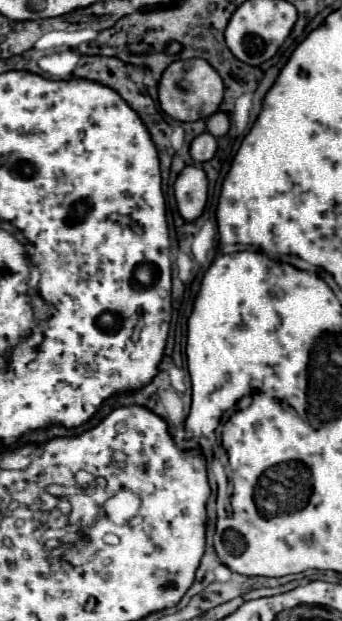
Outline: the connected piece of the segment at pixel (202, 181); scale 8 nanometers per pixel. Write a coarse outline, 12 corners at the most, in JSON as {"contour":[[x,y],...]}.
{"contour":[[184,167],[174,183],[180,215],[198,219],[208,199],[204,169]]}

